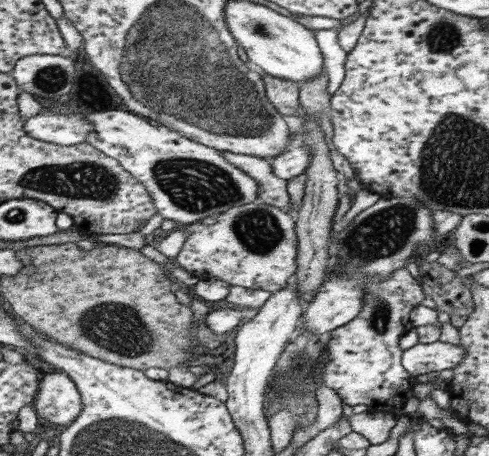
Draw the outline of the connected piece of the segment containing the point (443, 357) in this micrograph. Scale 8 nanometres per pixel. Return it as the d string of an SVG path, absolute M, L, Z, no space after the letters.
M438 340L417 343L401 350L402 367L414 377L430 371L452 369L462 358L464 358L464 351L459 344L453 345Z

